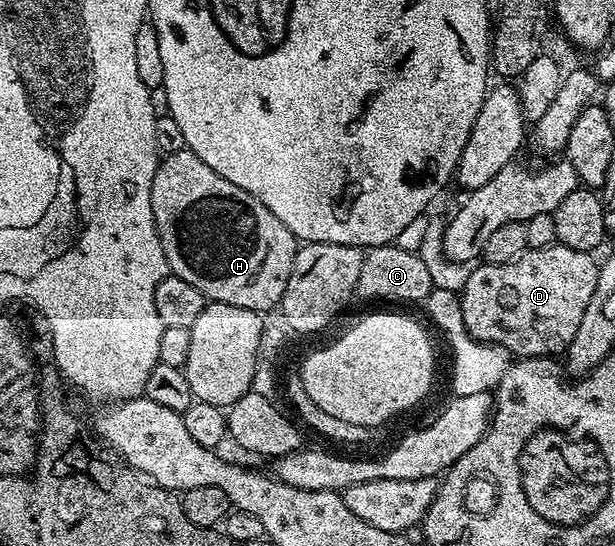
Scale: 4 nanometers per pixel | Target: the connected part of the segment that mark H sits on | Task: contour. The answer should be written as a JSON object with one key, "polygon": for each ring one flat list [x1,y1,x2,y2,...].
{"polygon":[[186,148,164,155,158,161,155,180,151,184,151,212,170,271,199,288,206,300,258,312,272,311,280,303,295,264,298,235,271,216,251,192,243,192,243,188,235,188,231,180,223,180,219,172,211,172,195,152]]}

